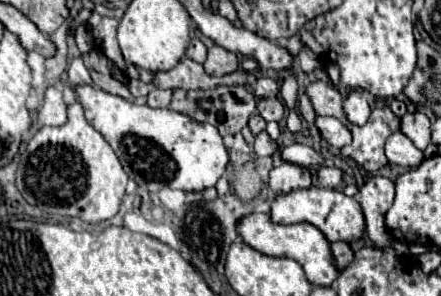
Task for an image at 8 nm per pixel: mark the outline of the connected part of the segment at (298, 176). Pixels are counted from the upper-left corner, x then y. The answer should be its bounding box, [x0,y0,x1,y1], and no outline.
[269,163,311,195]

